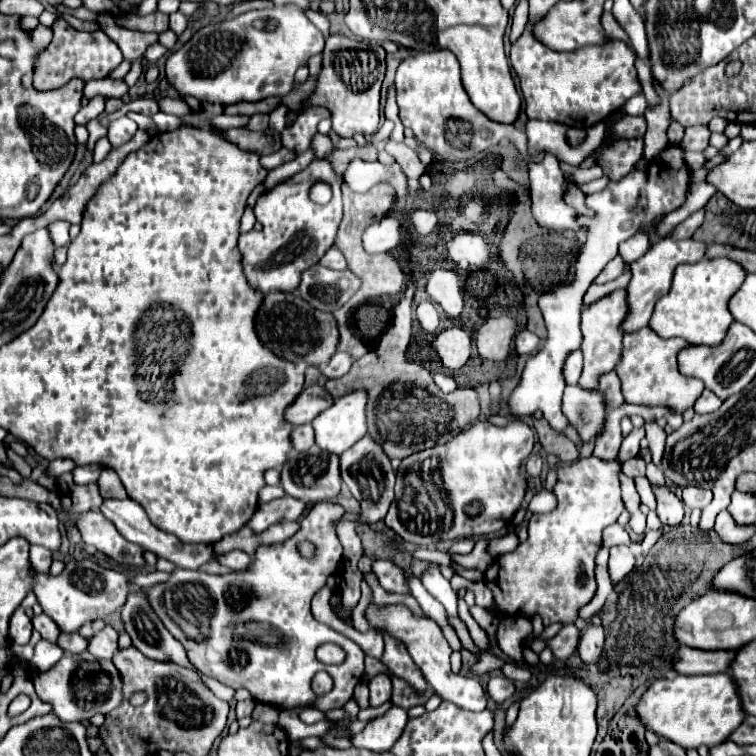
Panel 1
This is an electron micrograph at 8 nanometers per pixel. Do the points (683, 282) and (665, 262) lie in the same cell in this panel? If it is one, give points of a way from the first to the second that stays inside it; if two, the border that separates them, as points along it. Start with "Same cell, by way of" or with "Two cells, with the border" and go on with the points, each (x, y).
Two cells, with the border (649, 326), (656, 303), (670, 292), (676, 267), (682, 263), (695, 263), (705, 258)

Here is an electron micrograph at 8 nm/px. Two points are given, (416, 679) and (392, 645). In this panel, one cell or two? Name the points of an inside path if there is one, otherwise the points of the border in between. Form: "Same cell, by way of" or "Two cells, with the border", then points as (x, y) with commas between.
Same cell, by way of (399, 660)

